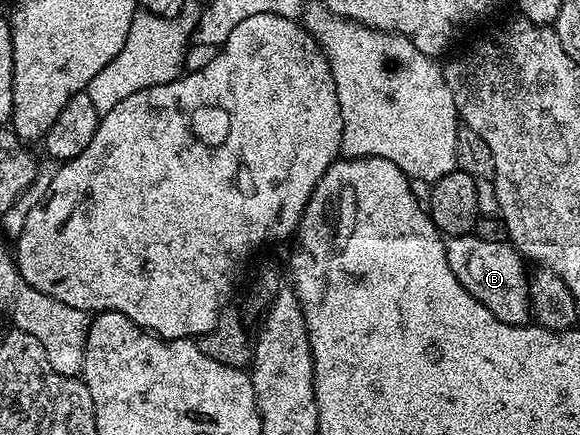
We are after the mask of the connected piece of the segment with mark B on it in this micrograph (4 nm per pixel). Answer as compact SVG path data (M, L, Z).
M469 235L451 238L447 242L447 247L450 271L454 271L458 283L462 283L462 287L466 287L466 291L470 291L470 295L474 295L474 299L478 299L478 303L482 303L482 307L486 307L495 317L502 319L502 323L507 325L529 324L530 318L533 316L532 300L528 294L530 273L529 270L524 270L525 258L521 257L511 244L486 243L486 239Z

